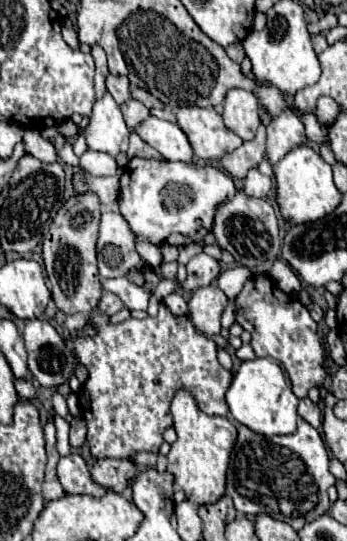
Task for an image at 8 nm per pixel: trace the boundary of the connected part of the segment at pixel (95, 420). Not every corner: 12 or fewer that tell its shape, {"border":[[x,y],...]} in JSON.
{"border":[[161,303],[71,339],[93,457],[157,453],[179,389],[229,415],[215,341]]}

